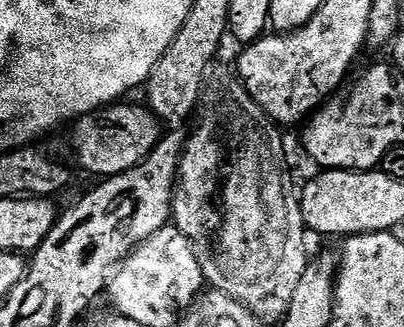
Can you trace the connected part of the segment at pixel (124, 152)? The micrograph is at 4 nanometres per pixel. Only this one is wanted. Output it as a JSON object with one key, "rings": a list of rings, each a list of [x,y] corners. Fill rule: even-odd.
{"rings":[[[114,103],[102,107],[76,122],[73,149],[77,152],[77,161],[87,172],[98,173],[98,178],[114,177],[134,169],[161,142],[163,126],[157,116],[144,104],[125,104]]]}

